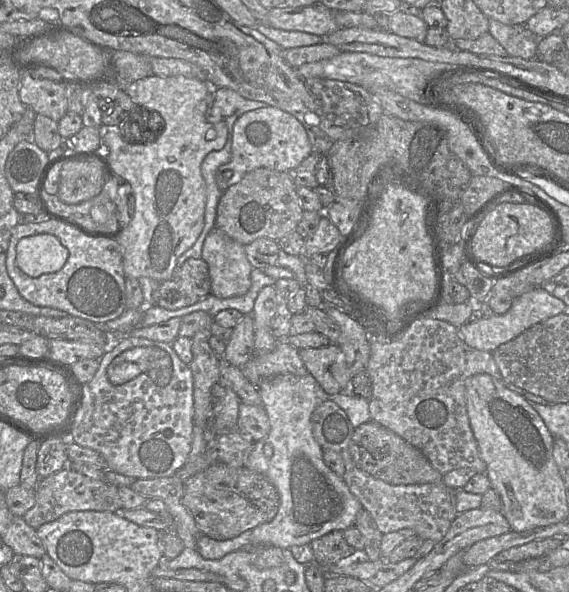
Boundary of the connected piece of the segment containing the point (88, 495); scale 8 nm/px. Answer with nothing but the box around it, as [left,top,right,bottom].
[24,466,123,530]

